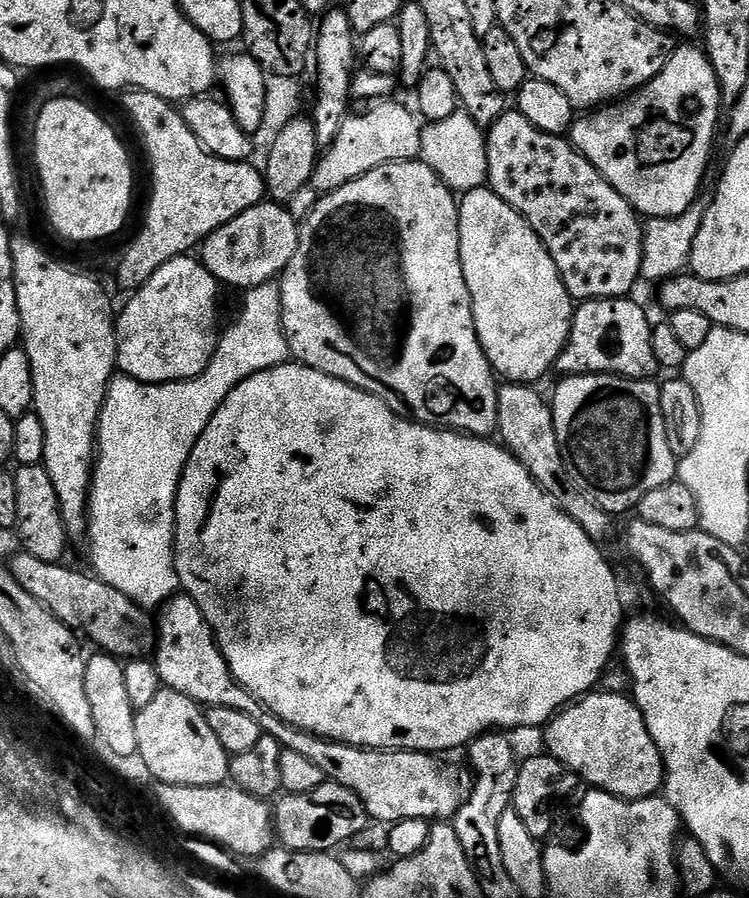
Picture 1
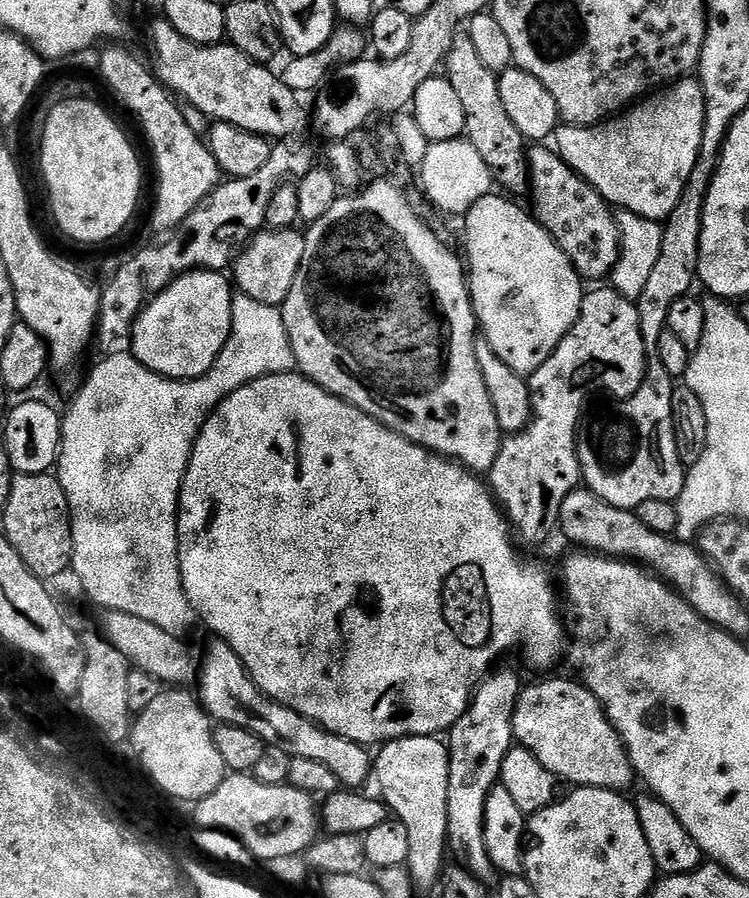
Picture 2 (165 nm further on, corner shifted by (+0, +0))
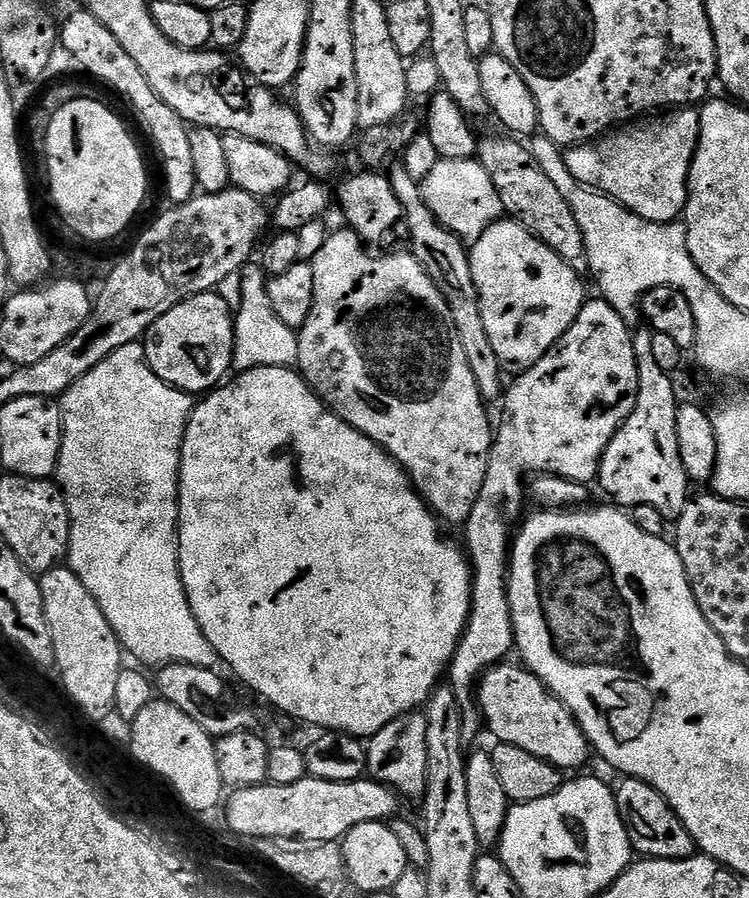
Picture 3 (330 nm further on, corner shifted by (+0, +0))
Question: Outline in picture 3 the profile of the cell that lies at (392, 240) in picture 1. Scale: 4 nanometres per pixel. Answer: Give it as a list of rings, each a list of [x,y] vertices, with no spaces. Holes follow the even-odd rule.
[[[344,226],[341,227],[341,232],[333,231],[326,238],[326,242],[322,246],[322,250],[318,250],[318,254],[313,258],[310,263],[314,270],[314,302],[312,303],[312,309],[310,310],[310,318],[306,318],[306,322],[300,329],[298,329],[298,335],[300,341],[298,342],[298,371],[301,376],[304,377],[309,386],[311,386],[313,392],[332,409],[336,415],[342,417],[346,423],[352,428],[357,428],[362,434],[366,434],[366,438],[373,440],[379,448],[384,448],[393,458],[404,467],[405,474],[408,475],[408,479],[412,481],[417,492],[424,497],[425,501],[438,513],[441,521],[456,524],[456,526],[462,526],[470,518],[470,510],[474,506],[474,502],[478,502],[478,494],[482,494],[482,482],[486,482],[486,466],[488,465],[488,455],[492,452],[492,442],[494,439],[494,424],[488,421],[488,412],[486,409],[486,402],[480,396],[478,390],[478,382],[474,382],[474,370],[470,370],[470,362],[466,362],[466,354],[462,350],[462,338],[458,338],[458,326],[454,326],[452,321],[452,315],[450,314],[450,306],[446,302],[446,298],[442,294],[442,290],[438,290],[436,283],[428,277],[428,271],[418,263],[416,257],[412,255],[411,251],[404,250],[404,252],[392,252],[396,250],[388,250],[383,256],[383,251],[373,250],[369,245],[365,244],[360,239],[360,235],[357,232],[352,231],[351,228]]]

